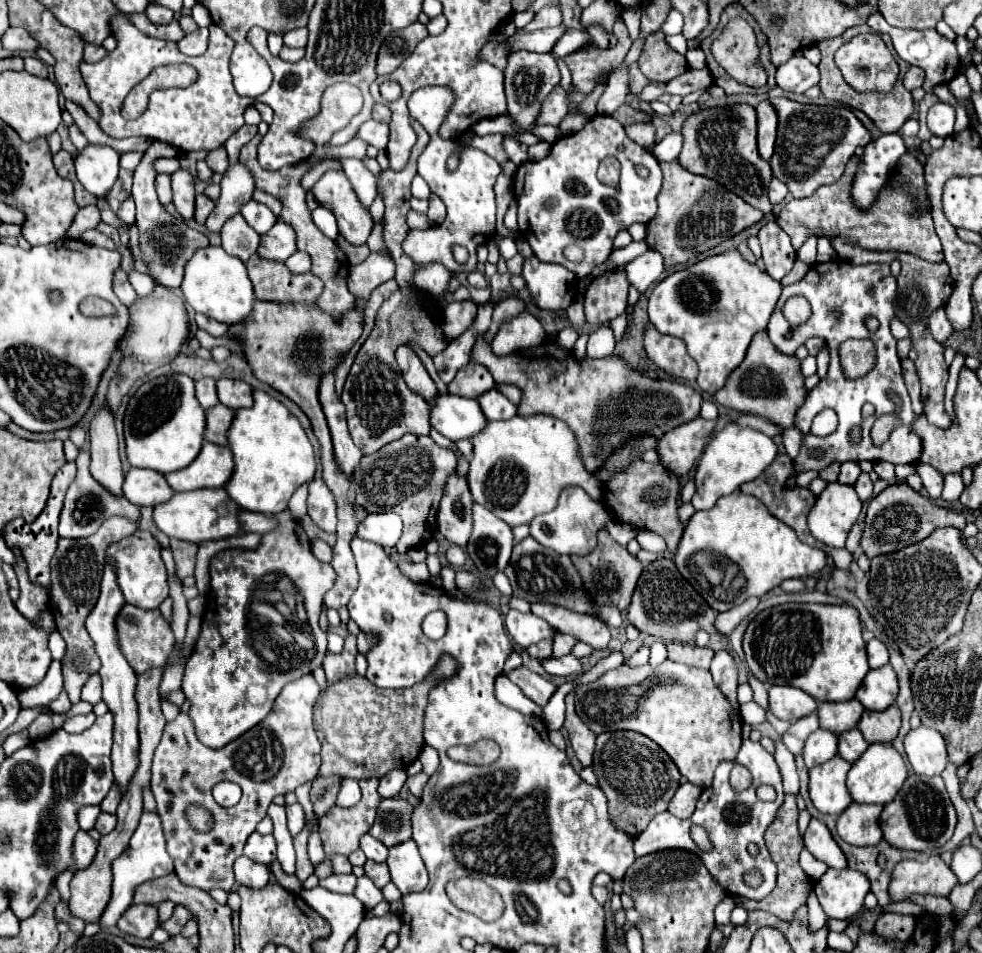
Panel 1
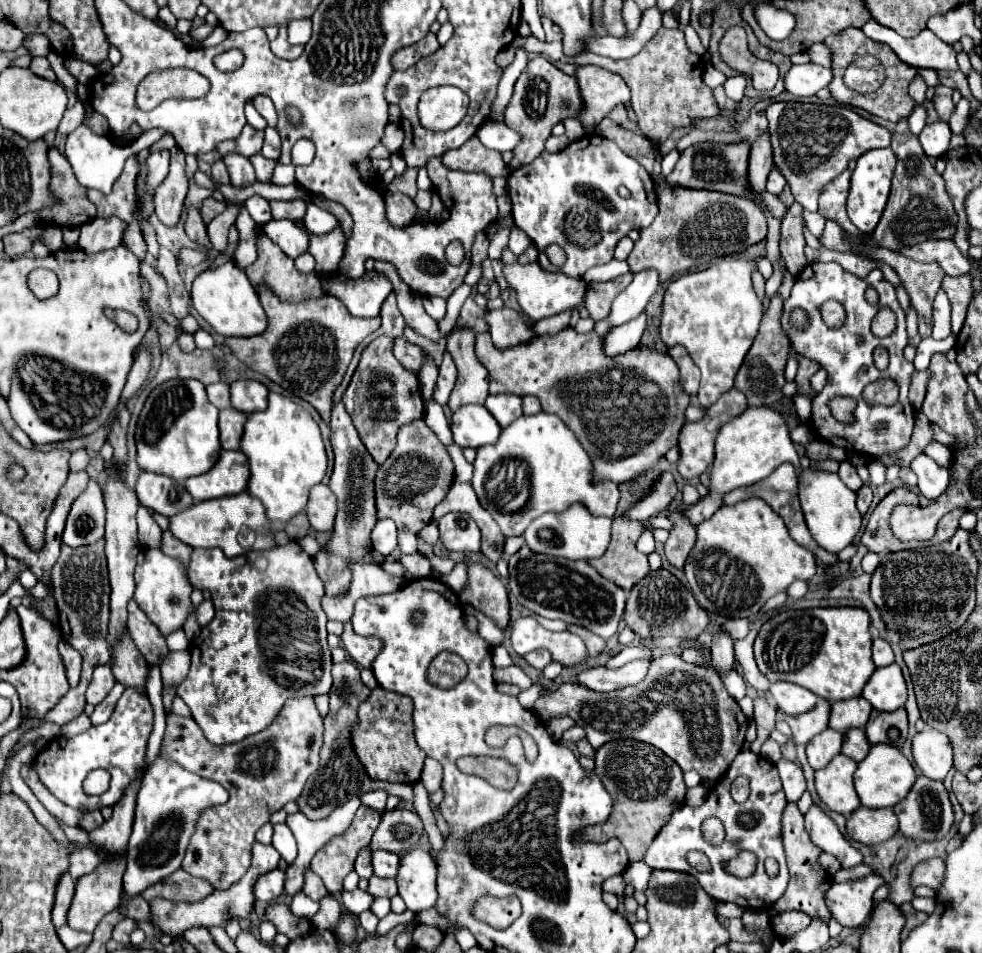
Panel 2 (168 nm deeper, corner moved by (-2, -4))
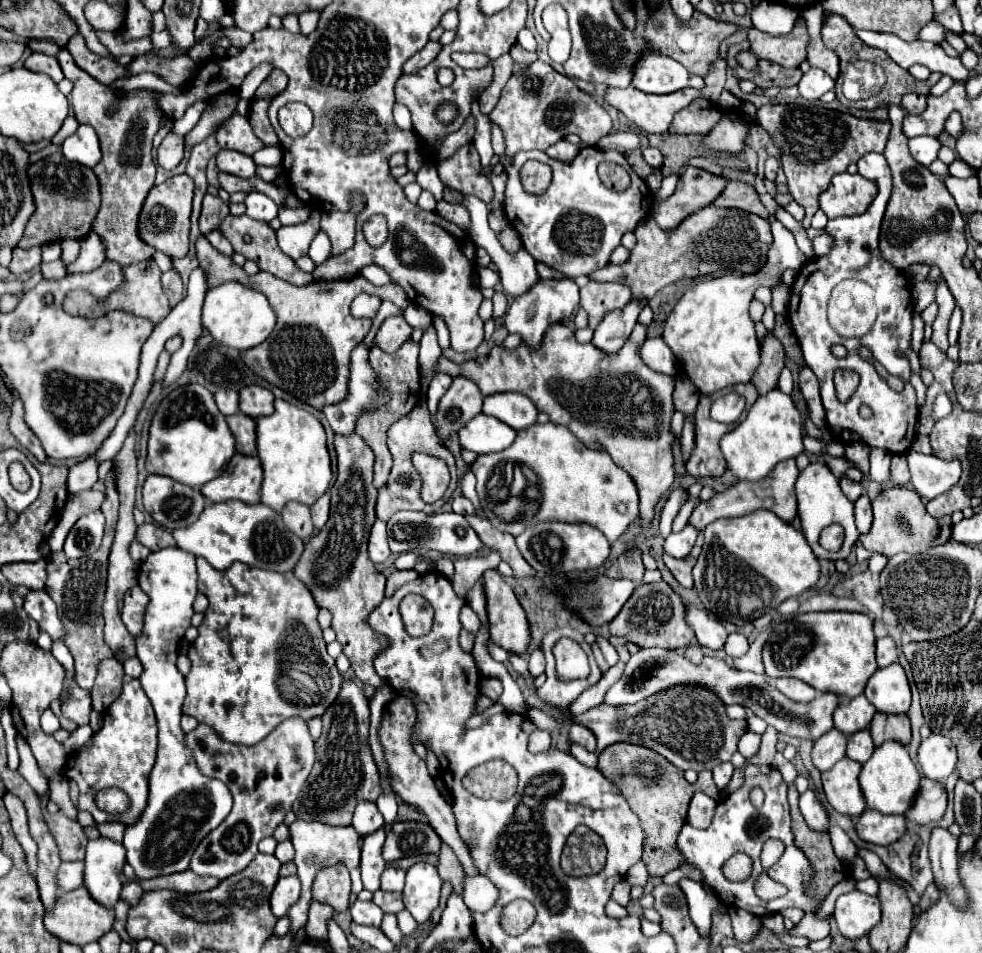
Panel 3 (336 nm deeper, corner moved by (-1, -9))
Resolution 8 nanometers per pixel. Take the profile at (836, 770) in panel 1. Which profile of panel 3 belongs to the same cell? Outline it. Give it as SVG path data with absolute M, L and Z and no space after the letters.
M842 758L834 768L822 774L822 784L828 802L846 816L858 818L866 810L866 800L858 784L858 774L862 770L860 762Z

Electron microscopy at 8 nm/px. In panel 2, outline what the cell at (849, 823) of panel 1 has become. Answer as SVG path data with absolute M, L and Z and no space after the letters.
M857 807L847 819L847 835L863 845L887 841L897 833L897 817L891 807L869 809Z

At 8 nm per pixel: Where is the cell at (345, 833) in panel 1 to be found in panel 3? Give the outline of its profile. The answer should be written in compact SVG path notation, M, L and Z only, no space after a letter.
M336 864L318 872L314 880L314 900L330 904L336 912L350 908L350 876L346 866Z

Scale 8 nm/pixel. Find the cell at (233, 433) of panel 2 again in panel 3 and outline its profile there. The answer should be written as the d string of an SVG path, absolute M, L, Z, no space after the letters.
M238 412L226 416L226 422L236 436L236 450L246 456L256 456L256 420Z

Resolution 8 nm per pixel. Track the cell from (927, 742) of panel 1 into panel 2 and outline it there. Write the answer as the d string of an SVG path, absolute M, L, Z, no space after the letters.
M925 729L913 737L913 759L929 779L945 779L953 767L951 741L945 733Z

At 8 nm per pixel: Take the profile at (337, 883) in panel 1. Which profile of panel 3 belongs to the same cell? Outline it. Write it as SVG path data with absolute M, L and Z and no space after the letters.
M356 900L352 906L350 906L350 914L352 914L352 920L358 922L358 924L366 924L366 926L380 926L382 922L382 910L378 906L374 906L374 902L362 902L362 900Z

